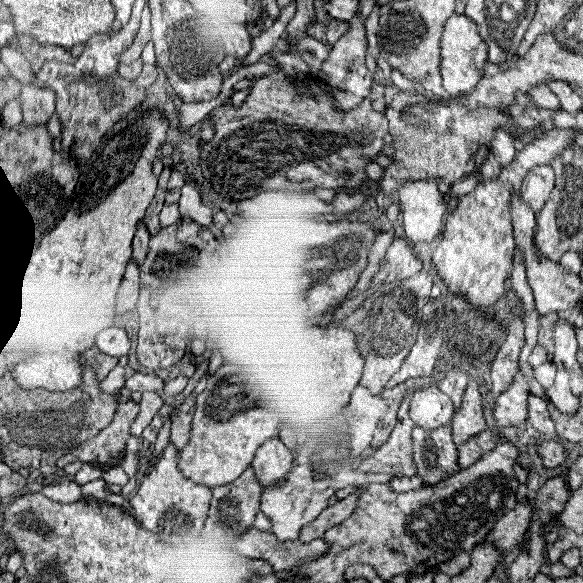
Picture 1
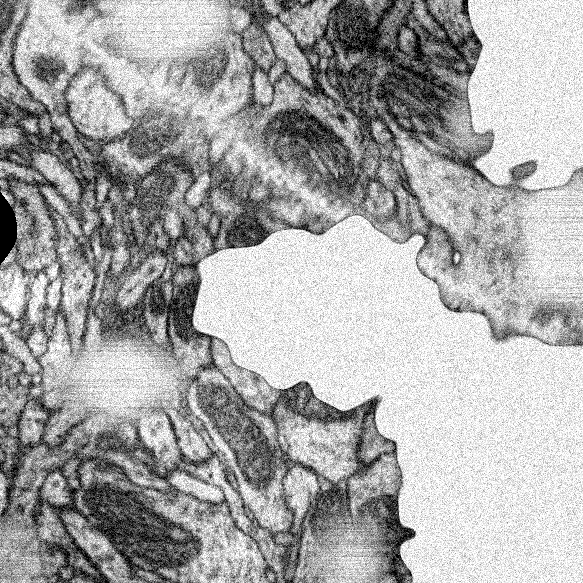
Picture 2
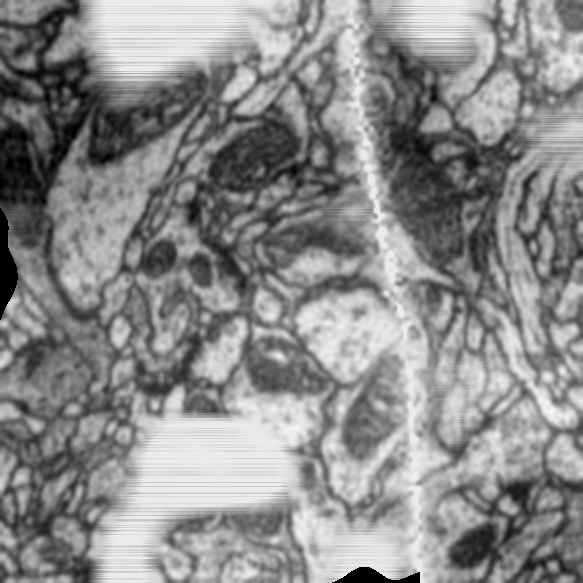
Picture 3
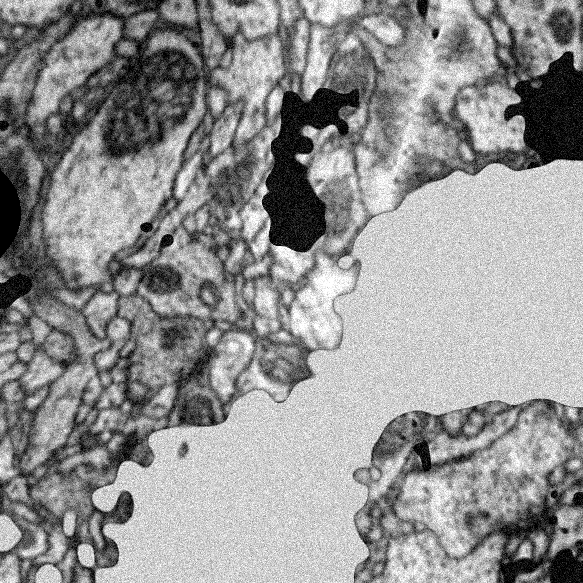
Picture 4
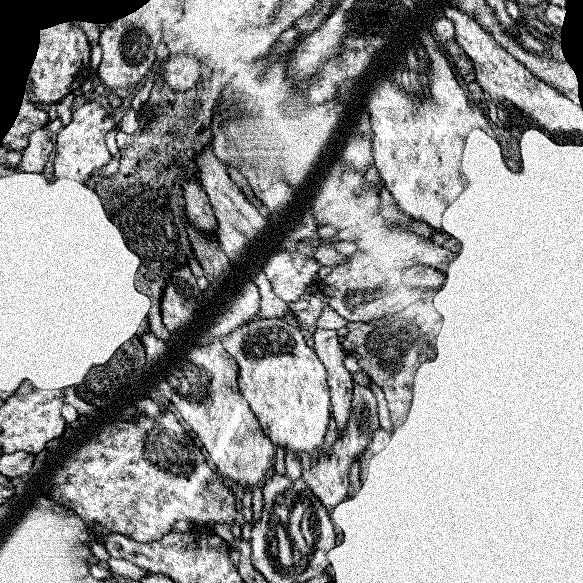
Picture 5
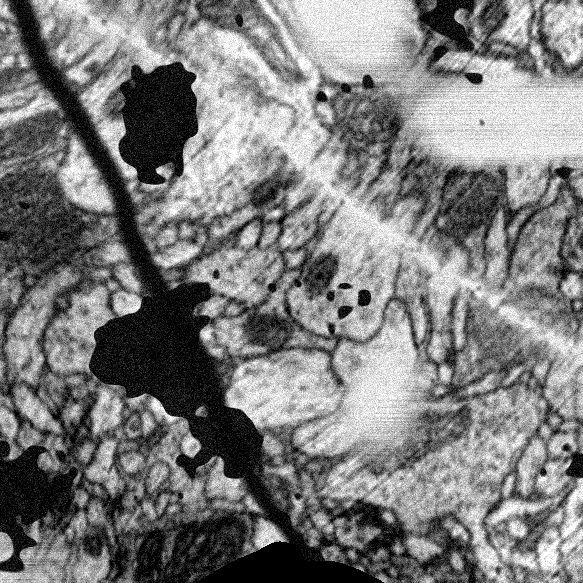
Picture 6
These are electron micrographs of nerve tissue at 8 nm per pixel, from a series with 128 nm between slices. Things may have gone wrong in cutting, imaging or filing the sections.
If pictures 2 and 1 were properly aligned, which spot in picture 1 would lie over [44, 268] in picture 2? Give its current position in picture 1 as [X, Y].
[562, 264]

